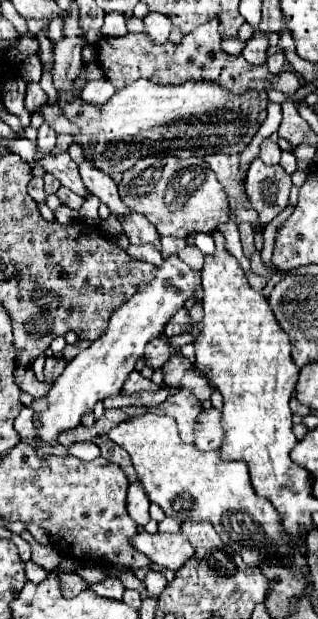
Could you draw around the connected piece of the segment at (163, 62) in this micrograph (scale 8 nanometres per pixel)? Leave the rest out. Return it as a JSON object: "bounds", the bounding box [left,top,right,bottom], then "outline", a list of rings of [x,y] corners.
{"bounds":[97,21,299,95],"outline":[[[209,21],[197,27],[193,33],[185,35],[179,45],[167,43],[155,43],[143,33],[127,33],[121,39],[103,37],[97,47],[97,61],[105,71],[105,77],[113,83],[115,89],[123,89],[127,83],[133,83],[137,79],[151,79],[157,83],[181,83],[185,79],[211,79],[223,83],[233,93],[243,93],[247,89],[275,89],[287,95],[295,95],[299,89],[299,75],[285,71],[279,75],[271,75],[267,71],[267,65],[251,65],[243,59],[243,55],[235,57],[221,49],[221,35],[219,35],[219,23]]]}

